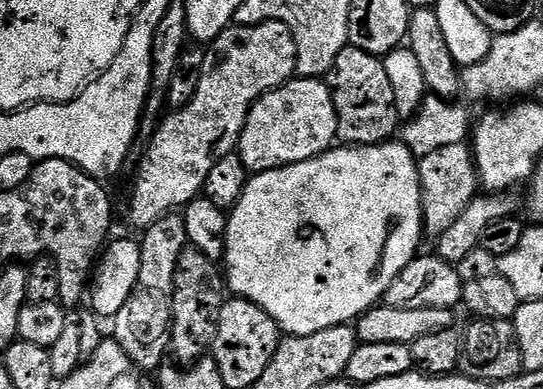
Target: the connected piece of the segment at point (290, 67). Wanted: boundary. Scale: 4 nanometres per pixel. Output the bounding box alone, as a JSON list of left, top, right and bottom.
[130,22,298,228]

